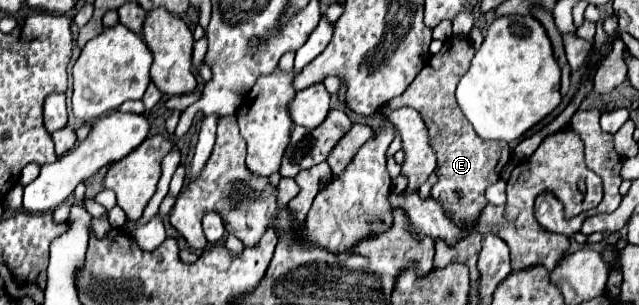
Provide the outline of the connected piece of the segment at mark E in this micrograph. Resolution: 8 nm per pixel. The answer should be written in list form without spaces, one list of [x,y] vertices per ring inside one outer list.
[[[461,36],[447,38],[441,52],[427,60],[427,64],[417,74],[417,78],[411,82],[411,86],[401,96],[393,98],[385,108],[381,108],[381,112],[387,118],[387,114],[393,108],[413,106],[415,110],[419,110],[421,118],[425,120],[429,136],[431,136],[431,144],[433,144],[433,150],[437,154],[437,162],[439,162],[437,164],[439,182],[433,186],[431,198],[439,200],[443,204],[447,216],[459,226],[461,232],[467,234],[455,246],[437,242],[433,268],[445,268],[449,262],[461,262],[469,268],[471,282],[477,282],[477,278],[479,278],[477,256],[481,250],[483,236],[479,232],[475,232],[473,228],[475,228],[475,222],[477,222],[481,210],[487,206],[485,188],[499,180],[503,166],[511,160],[511,148],[507,142],[481,140],[473,132],[473,126],[463,116],[463,112],[455,100],[455,88],[457,88],[461,76],[469,70],[473,56],[475,56],[475,48],[471,46],[471,42],[467,38],[461,38]]]

